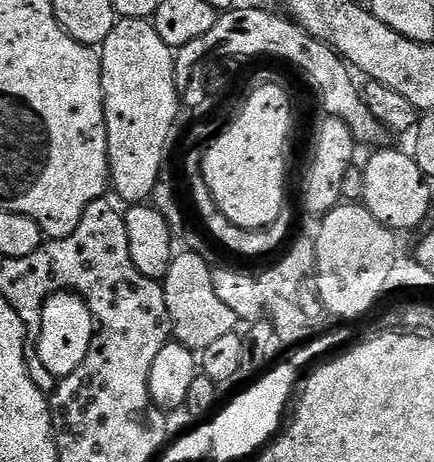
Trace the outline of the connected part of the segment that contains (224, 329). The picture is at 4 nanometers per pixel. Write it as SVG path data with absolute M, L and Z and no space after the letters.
M175 253L170 267L162 282L164 300L168 304L168 316L173 341L184 348L201 352L207 350L215 340L235 333L239 329L240 319L220 296L216 296L216 287L212 284L214 270L198 254Z

